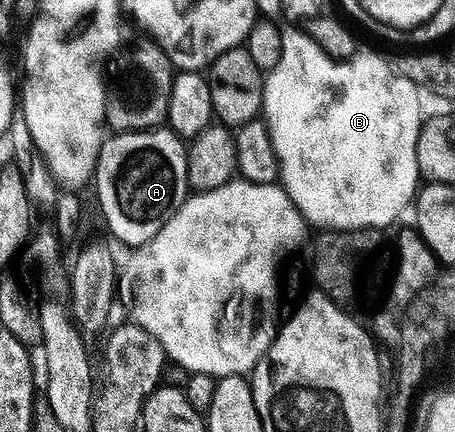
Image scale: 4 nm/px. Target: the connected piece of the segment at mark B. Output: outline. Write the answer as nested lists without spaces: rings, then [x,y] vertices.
[[[284,26],[280,33],[282,55],[277,67],[270,70],[264,78],[263,107],[261,110],[264,124],[270,131],[271,142],[280,163],[280,182],[289,195],[292,203],[298,207],[299,213],[308,224],[315,224],[319,229],[331,231],[373,231],[377,227],[391,224],[407,206],[414,200],[419,189],[421,174],[417,167],[417,139],[422,129],[423,116],[420,109],[419,87],[411,80],[405,79],[399,73],[388,67],[386,58],[373,51],[358,50],[348,59],[336,59],[321,51],[321,47],[312,37],[298,26]]]

